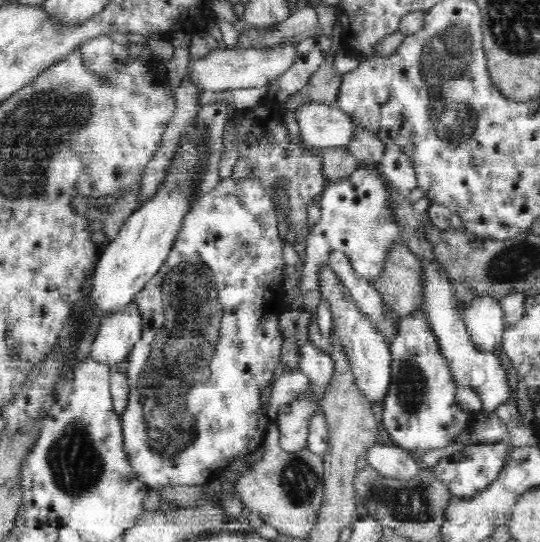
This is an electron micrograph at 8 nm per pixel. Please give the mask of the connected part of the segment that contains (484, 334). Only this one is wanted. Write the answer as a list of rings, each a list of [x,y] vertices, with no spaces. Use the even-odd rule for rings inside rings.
[[[493,295],[476,296],[463,308],[462,318],[477,348],[492,351],[502,343],[506,318],[500,301]]]

